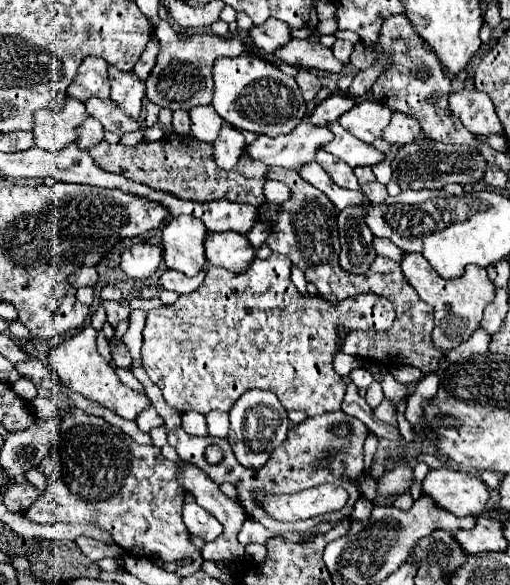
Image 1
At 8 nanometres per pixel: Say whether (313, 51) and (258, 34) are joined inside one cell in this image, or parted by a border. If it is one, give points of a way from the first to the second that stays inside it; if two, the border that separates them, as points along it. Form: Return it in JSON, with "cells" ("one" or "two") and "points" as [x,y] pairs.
{"cells":"two","points":[[271,56],[275,50],[278,50],[280,47],[283,47],[283,44],[286,44],[287,40],[290,40],[292,38]]}

